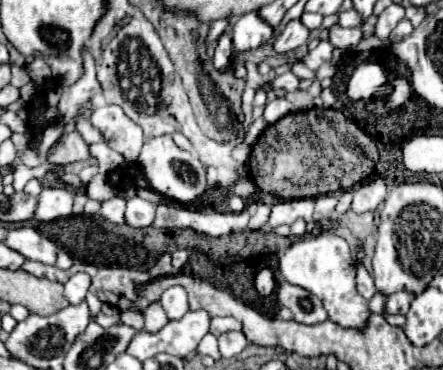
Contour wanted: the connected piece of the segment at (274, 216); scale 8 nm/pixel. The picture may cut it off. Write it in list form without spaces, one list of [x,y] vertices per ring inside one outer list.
[[[300,198],[300,200],[290,200],[290,202],[278,202],[272,206],[270,214],[270,226],[280,226],[280,224],[294,224],[298,218],[306,222],[306,210],[314,210],[314,200],[312,198]]]

